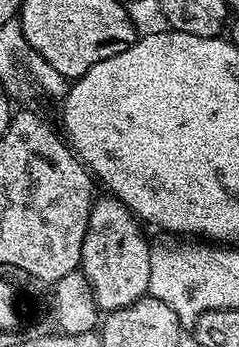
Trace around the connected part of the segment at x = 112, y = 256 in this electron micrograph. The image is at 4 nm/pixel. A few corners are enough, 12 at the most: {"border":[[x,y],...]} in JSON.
{"border":[[98,196],[80,272],[98,310],[146,296],[151,244],[142,222]]}

